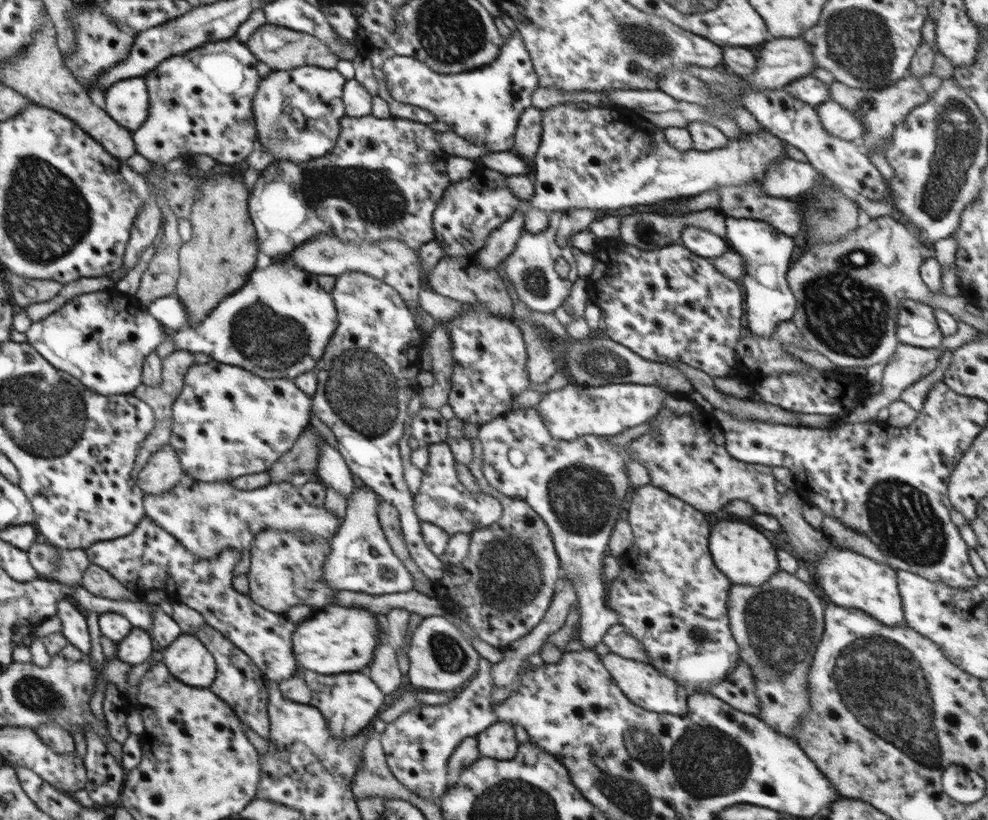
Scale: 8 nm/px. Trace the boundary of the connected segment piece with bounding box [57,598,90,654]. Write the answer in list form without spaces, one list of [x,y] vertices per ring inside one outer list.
[[[68,598],[59,602],[58,618],[62,621],[61,634],[83,653],[90,654],[90,636],[88,636],[88,626],[84,614],[68,602]]]

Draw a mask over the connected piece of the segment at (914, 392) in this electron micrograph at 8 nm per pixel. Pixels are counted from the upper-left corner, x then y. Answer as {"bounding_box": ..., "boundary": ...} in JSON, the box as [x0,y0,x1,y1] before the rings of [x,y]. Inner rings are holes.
{"bounding_box":[899,348,953,413],"boundary":[[[942,348],[942,350],[942,357],[940,358],[940,363],[936,367],[936,370],[933,370],[924,378],[920,378],[918,382],[908,386],[908,388],[904,389],[904,392],[900,394],[899,399],[910,405],[917,413],[920,413],[922,410],[924,401],[933,384],[943,381],[943,373],[951,362],[953,350],[951,351],[945,348]]]}

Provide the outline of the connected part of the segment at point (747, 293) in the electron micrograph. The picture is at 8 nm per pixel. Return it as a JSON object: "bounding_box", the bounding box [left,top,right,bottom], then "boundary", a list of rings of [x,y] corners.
{"bounding_box":[724,217,797,338],"boundary":[[[726,217],[724,239],[732,250],[744,259],[746,274],[738,281],[744,291],[745,330],[754,336],[774,338],[774,330],[780,322],[791,320],[797,311],[797,298],[787,281],[788,269],[794,254],[794,239],[762,220]]]}

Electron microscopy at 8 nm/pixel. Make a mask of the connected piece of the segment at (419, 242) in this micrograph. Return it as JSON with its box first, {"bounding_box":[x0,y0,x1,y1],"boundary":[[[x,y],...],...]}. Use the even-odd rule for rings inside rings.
{"bounding_box":[249,115,450,259],"boundary":[[[345,115],[341,122],[341,133],[336,147],[322,158],[313,159],[304,163],[289,161],[274,161],[268,165],[258,177],[249,198],[249,212],[252,214],[253,224],[256,226],[258,236],[258,250],[271,259],[278,255],[286,255],[292,252],[297,246],[314,239],[316,235],[330,233],[336,235],[342,241],[367,241],[400,239],[406,242],[411,249],[418,250],[422,245],[429,243],[435,238],[433,229],[433,212],[442,198],[442,194],[450,184],[450,178],[446,172],[447,154],[441,150],[435,140],[438,131],[429,128],[428,125],[413,120],[391,117],[382,120],[375,116],[366,115],[362,117],[349,117]]]}

